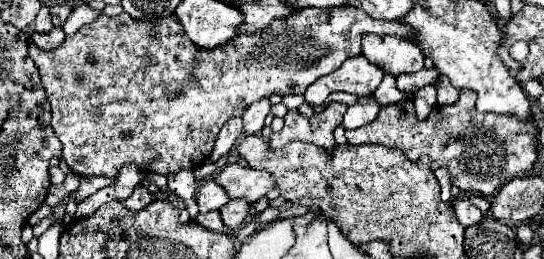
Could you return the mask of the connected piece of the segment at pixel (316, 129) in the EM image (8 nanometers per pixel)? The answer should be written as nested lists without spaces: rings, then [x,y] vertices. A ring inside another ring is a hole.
[[[331,102],[325,106],[323,112],[313,114],[311,118],[303,116],[299,110],[289,110],[285,116],[283,130],[271,136],[269,148],[277,150],[283,148],[289,140],[301,140],[301,142],[317,144],[325,152],[333,152],[335,148],[333,130],[343,122],[345,110],[347,104],[343,102]]]

